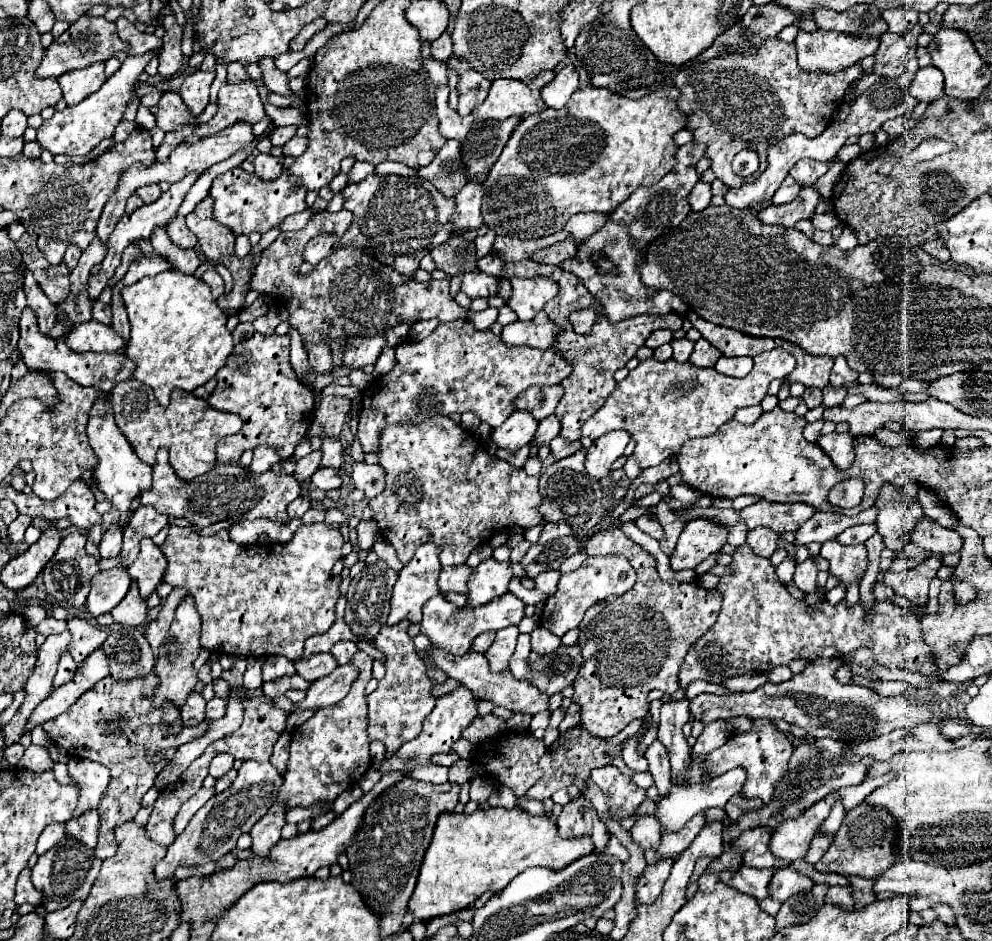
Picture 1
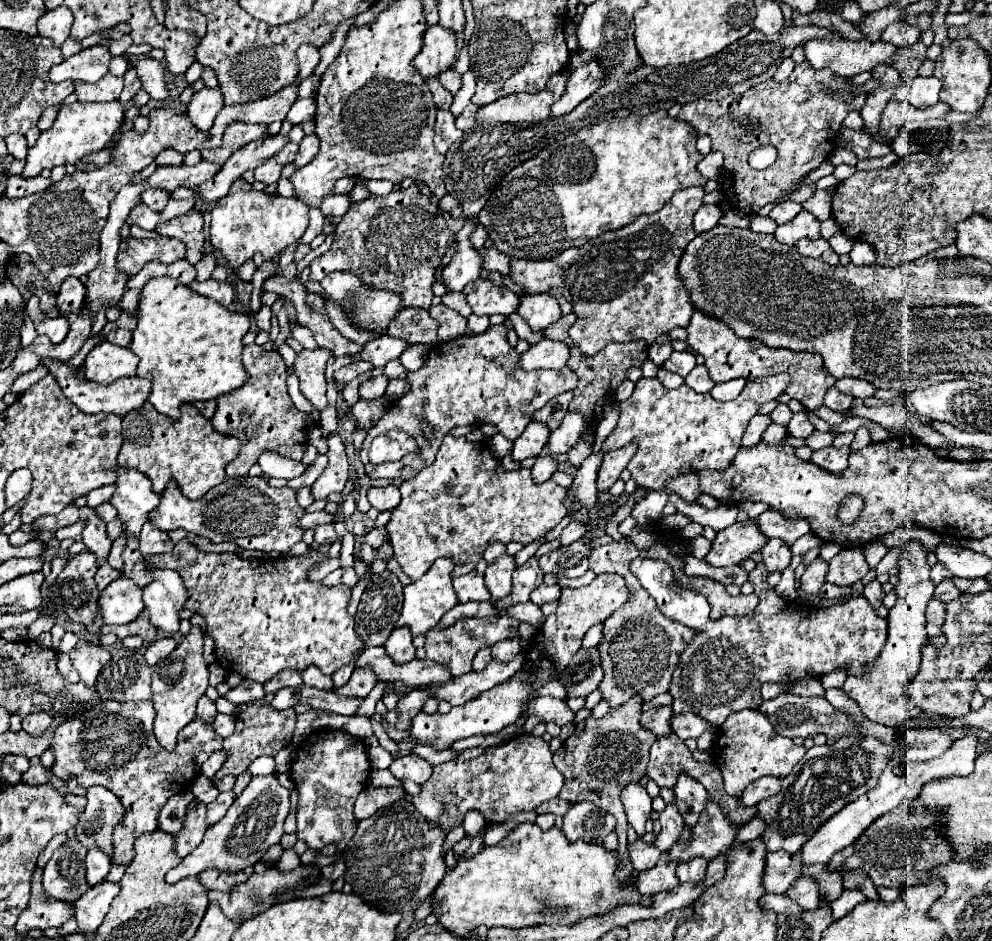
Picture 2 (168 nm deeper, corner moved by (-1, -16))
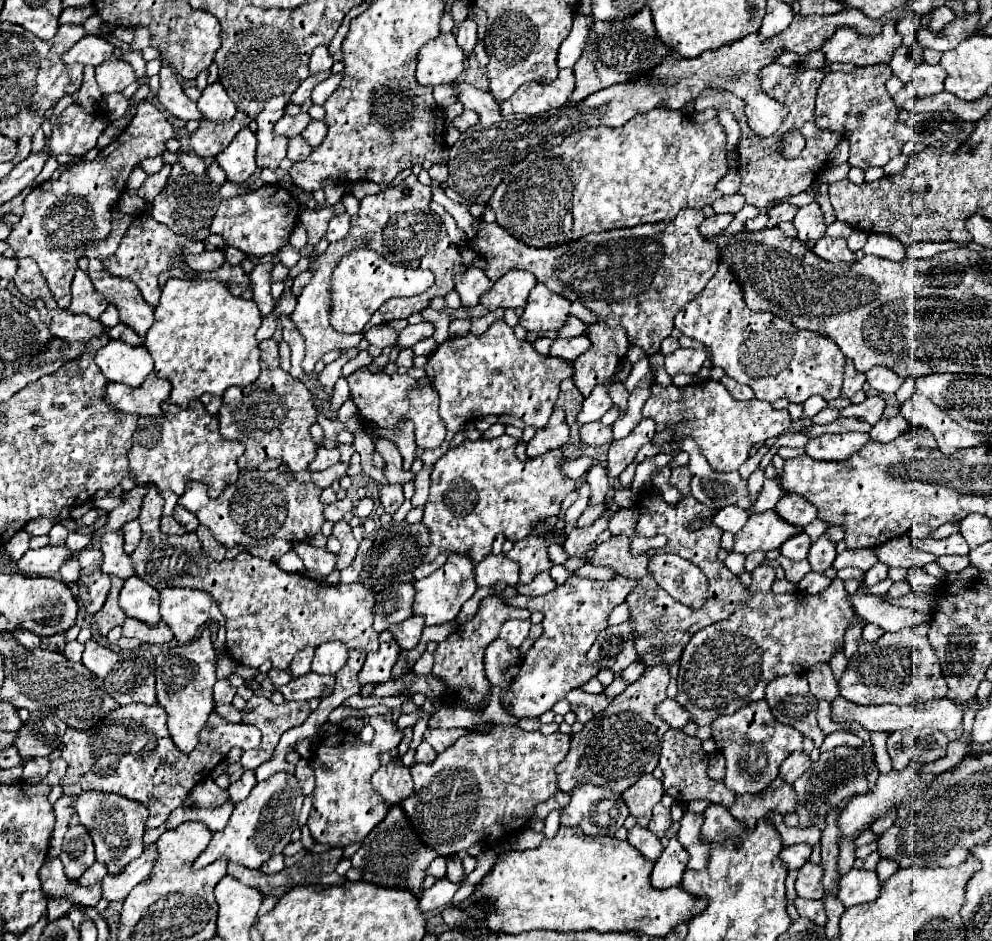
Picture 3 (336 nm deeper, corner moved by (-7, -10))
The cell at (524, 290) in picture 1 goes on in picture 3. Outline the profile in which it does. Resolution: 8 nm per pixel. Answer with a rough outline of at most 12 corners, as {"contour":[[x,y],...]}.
{"contour":[[536,284],[520,324],[528,332],[560,330],[570,300]]}

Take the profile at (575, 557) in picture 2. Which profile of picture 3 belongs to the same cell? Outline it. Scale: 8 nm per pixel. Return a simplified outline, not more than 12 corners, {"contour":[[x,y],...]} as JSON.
{"contour":[[602,516],[588,528],[574,528],[562,544],[568,558],[588,558],[606,530]]}

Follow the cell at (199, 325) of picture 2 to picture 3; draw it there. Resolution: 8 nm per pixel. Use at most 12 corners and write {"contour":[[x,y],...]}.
{"contour":[[168,278],[144,346],[186,408],[260,374],[260,312]]}

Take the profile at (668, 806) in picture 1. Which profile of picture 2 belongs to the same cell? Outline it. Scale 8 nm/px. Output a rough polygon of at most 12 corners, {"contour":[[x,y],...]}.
{"contour":[[782,778],[754,780],[742,794],[744,806],[756,806],[782,788]]}

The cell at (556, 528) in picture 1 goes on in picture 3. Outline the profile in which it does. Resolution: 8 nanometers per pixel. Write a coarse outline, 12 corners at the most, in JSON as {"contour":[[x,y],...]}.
{"contour":[[604,504],[588,506],[576,526],[586,528],[602,516]]}

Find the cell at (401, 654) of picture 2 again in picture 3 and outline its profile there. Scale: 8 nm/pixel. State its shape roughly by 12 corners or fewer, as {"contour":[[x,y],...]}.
{"contour":[[418,616],[392,626],[402,650],[414,650],[424,622]]}

